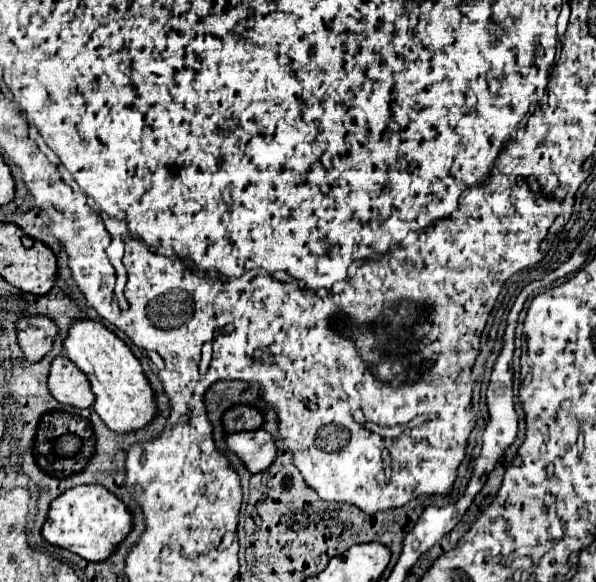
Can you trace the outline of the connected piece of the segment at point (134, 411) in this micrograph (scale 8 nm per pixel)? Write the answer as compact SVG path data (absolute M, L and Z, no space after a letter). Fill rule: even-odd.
M75 321L63 345L67 357L87 375L95 393L93 409L115 433L131 433L149 425L157 417L155 391L145 377L139 359L105 325L97 321Z

